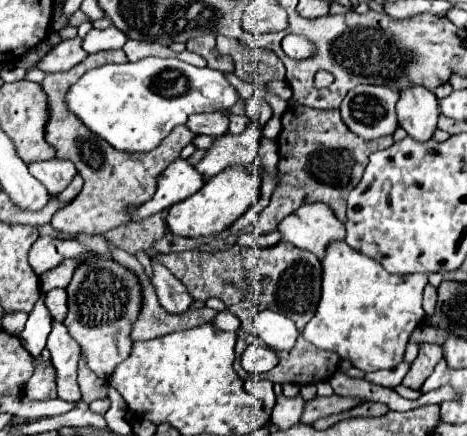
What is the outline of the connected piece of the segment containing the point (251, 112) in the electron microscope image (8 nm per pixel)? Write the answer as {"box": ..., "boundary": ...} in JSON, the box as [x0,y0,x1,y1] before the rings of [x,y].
{"box":[195,96,263,178],"boundary":[[[252,96],[245,102],[245,114],[251,120],[249,128],[237,136],[221,134],[207,148],[201,162],[195,166],[205,178],[211,178],[225,170],[227,166],[245,166],[251,168],[261,142],[261,124],[258,122],[263,99]]]}

